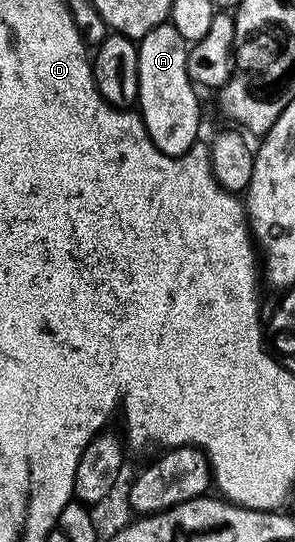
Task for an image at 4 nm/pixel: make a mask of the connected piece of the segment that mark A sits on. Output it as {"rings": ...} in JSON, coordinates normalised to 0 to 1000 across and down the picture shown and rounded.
{"rings":[[[576,42],[532,44],[464,79],[475,166],[468,208],[505,253],[546,282],[624,288],[675,260],[678,185],[634,133],[641,79]]]}

